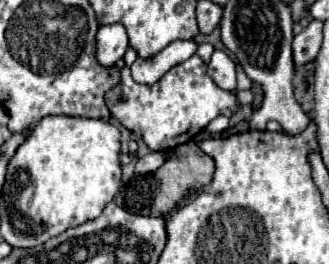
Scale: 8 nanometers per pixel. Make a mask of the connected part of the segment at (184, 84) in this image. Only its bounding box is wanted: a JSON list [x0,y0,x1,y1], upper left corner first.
[107,55,239,151]

